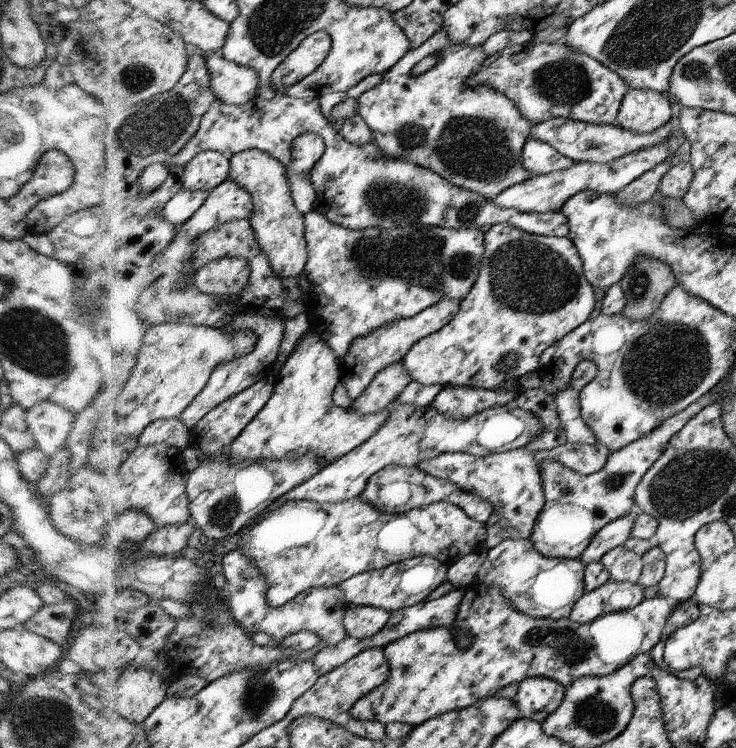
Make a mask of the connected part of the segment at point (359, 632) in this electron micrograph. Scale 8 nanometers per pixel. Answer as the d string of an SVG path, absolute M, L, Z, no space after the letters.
M350 606L345 626L350 636L366 639L381 633L391 617L391 612L379 607Z

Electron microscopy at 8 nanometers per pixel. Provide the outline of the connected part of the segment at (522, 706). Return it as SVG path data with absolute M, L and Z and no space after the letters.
M531 677L523 681L514 702L520 718L542 723L561 704L566 688L545 677Z

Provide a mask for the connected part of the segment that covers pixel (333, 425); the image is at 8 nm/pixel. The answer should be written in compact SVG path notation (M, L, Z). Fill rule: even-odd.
M312 330L313 336L302 338L297 350L283 366L274 397L265 410L246 428L229 447L229 458L238 465L247 461L280 461L291 457L321 455L333 464L356 447L367 442L386 421L389 411L360 415L357 411L338 407L334 394L341 385L341 360L330 344Z

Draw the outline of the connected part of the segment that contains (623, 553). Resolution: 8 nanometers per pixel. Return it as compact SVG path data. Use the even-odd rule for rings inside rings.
M624 545L610 550L601 562L608 568L609 581L636 584L640 581L644 567L642 555L630 551Z

